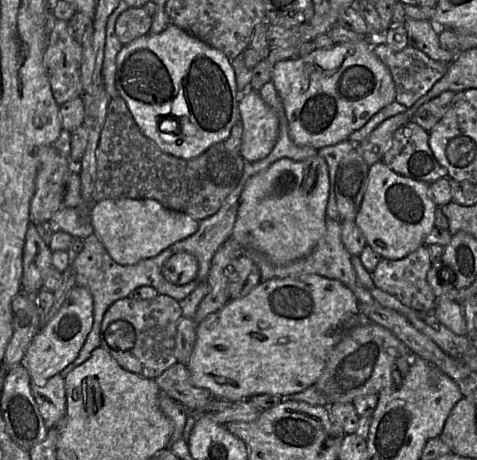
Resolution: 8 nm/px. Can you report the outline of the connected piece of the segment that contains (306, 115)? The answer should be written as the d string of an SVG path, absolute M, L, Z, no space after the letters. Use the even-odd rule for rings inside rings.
M366 39L353 42L336 43L334 46L327 49L315 49L305 57L290 58L274 64L271 81L282 100L288 121L289 136L295 144L321 149L323 147L335 145L347 140L353 132L363 127L373 115L378 113L387 105L395 102L396 90L391 72L389 68L375 55L373 51L374 47L375 46L372 46Z

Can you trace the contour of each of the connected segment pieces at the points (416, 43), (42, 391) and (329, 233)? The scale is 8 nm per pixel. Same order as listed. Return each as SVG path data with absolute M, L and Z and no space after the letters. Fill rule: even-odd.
M406 15L405 27L408 33L408 45L424 52L435 61L451 63L458 52L443 49L439 43L439 34L427 20L416 20Z
M56 374L44 385L31 382L31 391L47 428L56 427L66 415L64 377Z
M326 216L326 232L324 236L318 241L314 249L305 257L285 265L276 266L272 264L268 258L257 251L244 251L244 255L250 257L259 267L261 280L266 281L274 278L297 277L300 275L316 274L327 277L329 279L336 279L341 281L345 286L351 289L359 300L359 304L371 304L374 298L370 294L370 290L361 286L357 280L356 272L351 263L351 254L345 248L341 239L341 225L340 220L332 220Z

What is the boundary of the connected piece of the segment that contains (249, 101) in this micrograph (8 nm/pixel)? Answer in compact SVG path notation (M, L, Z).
M256 90L250 91L239 101L239 113L243 125L240 155L246 162L267 157L279 135L277 116Z

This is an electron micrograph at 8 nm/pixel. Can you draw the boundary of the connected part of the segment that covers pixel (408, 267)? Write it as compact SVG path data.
M423 244L402 259L389 260L382 258L372 272L372 279L377 288L395 297L405 306L418 312L432 312L437 298L426 280L431 266L428 246Z

